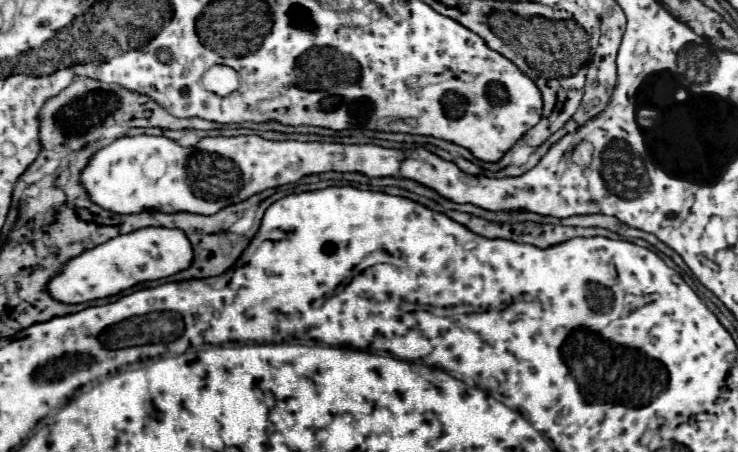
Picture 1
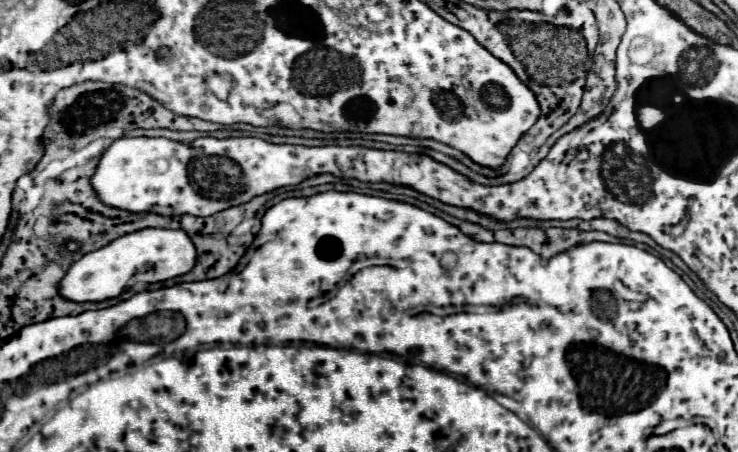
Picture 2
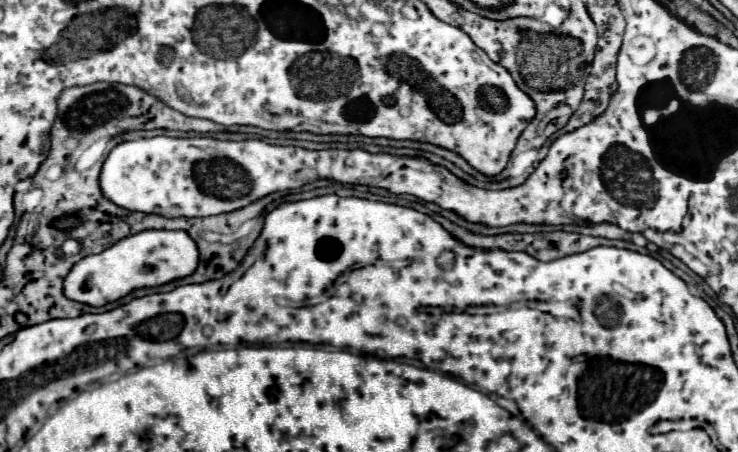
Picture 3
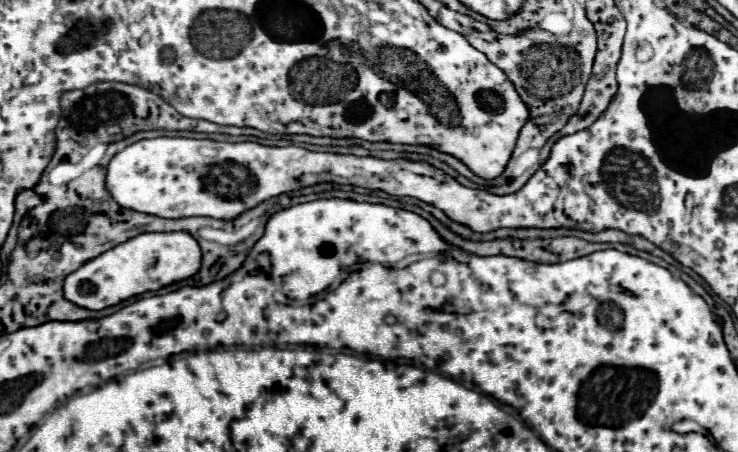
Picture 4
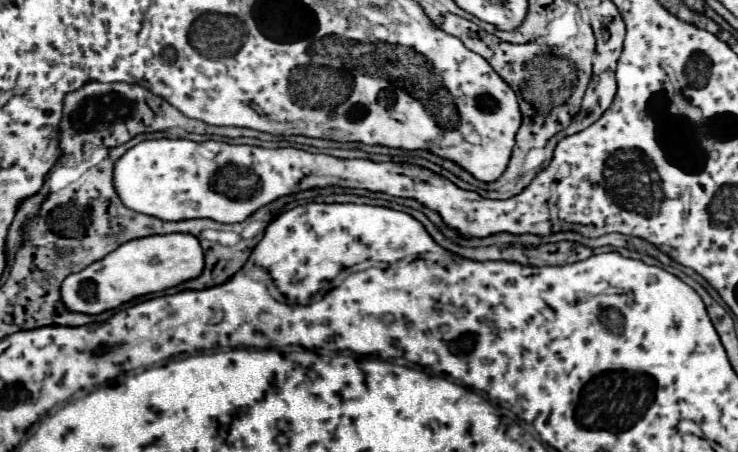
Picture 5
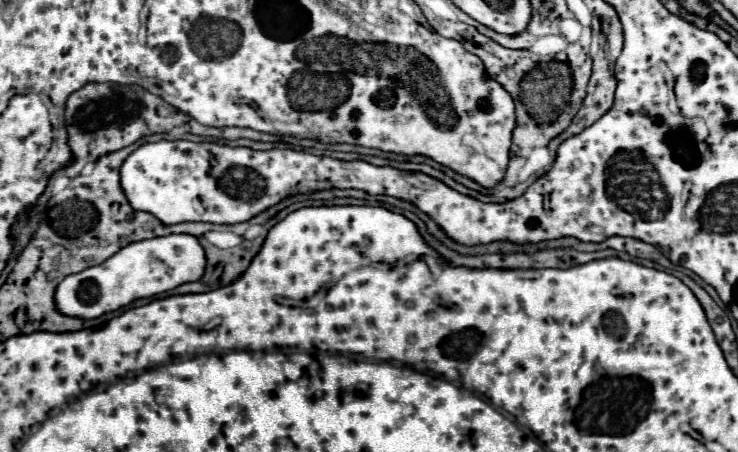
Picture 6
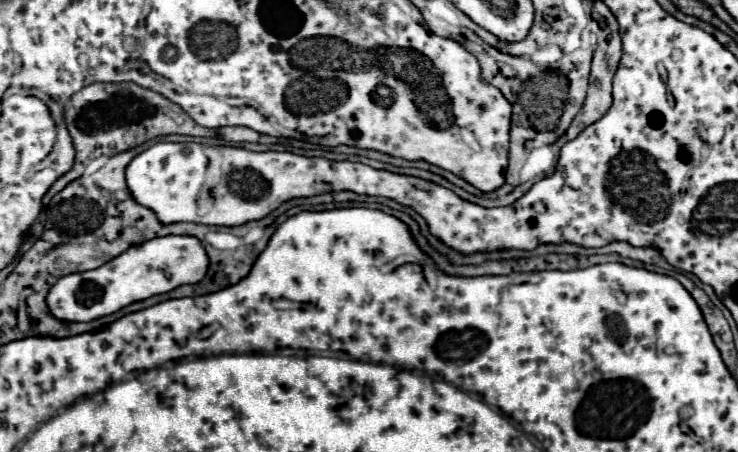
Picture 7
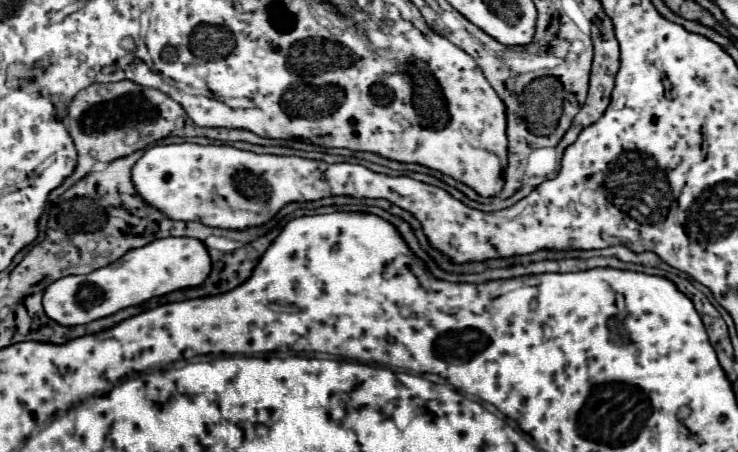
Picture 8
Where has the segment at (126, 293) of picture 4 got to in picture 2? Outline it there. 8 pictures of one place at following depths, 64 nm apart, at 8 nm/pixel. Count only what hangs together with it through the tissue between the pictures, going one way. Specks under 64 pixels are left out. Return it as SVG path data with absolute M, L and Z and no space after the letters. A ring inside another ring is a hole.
M144 228L122 238L116 238L108 246L84 254L74 262L68 274L60 282L60 294L72 302L104 302L118 298L136 282L156 284L182 274L188 274L196 264L196 248L184 230Z

